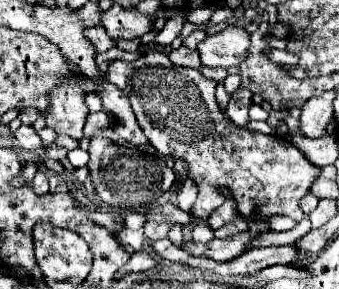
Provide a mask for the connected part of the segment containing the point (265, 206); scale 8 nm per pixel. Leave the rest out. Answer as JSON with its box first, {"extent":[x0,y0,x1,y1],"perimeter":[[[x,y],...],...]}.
{"extent":[105,50,321,222],"perimeter":[[[147,50],[143,52],[141,58],[133,60],[133,62],[109,62],[105,78],[111,80],[119,90],[127,92],[127,98],[133,106],[133,112],[137,116],[137,122],[143,130],[143,134],[147,136],[149,144],[163,156],[169,156],[173,160],[183,160],[187,162],[187,176],[192,179],[196,185],[199,194],[197,194],[197,202],[193,204],[191,214],[199,220],[207,220],[209,214],[223,204],[223,192],[231,190],[235,202],[237,202],[237,210],[245,220],[255,220],[255,222],[263,222],[269,216],[281,214],[281,216],[289,216],[293,220],[301,220],[303,218],[303,210],[299,206],[299,200],[311,190],[311,184],[319,178],[321,168],[311,164],[287,138],[279,136],[279,140],[275,136],[269,134],[261,134],[261,132],[253,132],[247,128],[239,128],[235,126],[225,112],[219,110],[217,100],[215,100],[215,80],[205,78],[199,70],[195,68],[183,68],[177,66],[169,60],[169,56],[165,52],[159,50]]]}

